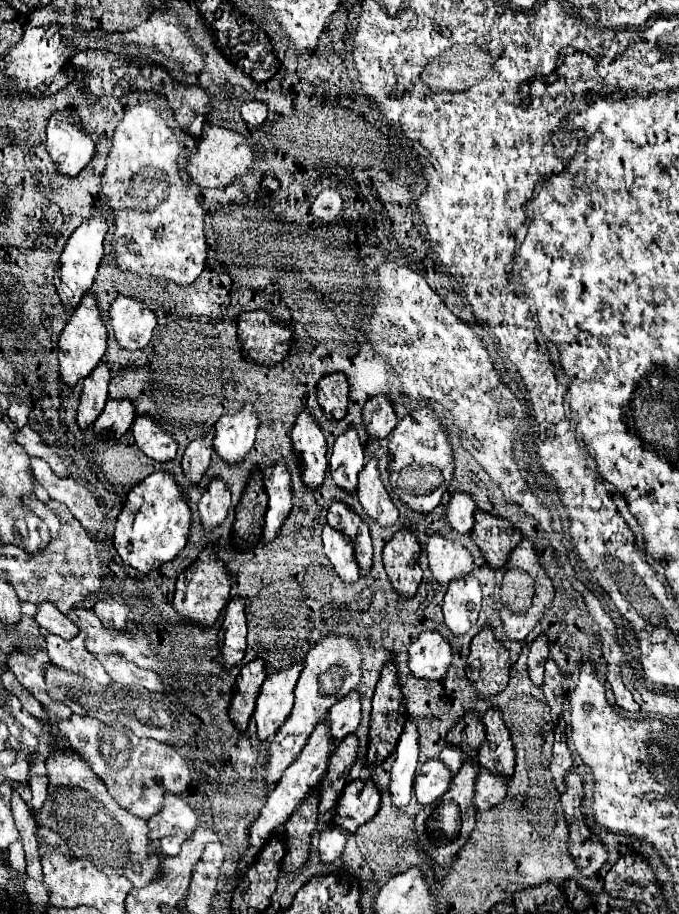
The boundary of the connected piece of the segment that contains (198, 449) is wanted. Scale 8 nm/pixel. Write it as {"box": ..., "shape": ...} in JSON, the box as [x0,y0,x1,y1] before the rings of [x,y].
{"box":[183,429,215,483],"shape":[[[215,429],[207,431],[205,437],[199,437],[199,439],[191,441],[189,447],[187,447],[187,451],[183,455],[183,471],[185,471],[185,477],[191,483],[199,483],[205,469],[209,467],[211,453],[215,451],[213,449],[213,439],[215,439]]]}

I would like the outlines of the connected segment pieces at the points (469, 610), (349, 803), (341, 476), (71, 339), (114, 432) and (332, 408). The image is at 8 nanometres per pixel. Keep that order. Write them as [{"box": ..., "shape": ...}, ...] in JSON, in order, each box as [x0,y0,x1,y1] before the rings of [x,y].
[{"box":[443,573,481,635],"shape":[[[473,573],[453,579],[447,585],[443,617],[455,635],[467,633],[475,623],[481,609],[481,585]]]},{"box":[335,777,381,833],"shape":[[[373,777],[347,783],[337,807],[335,823],[347,833],[355,833],[357,827],[367,823],[381,805],[381,789]]]},{"box":[329,427,365,493],"shape":[[[349,427],[337,437],[333,445],[333,453],[329,459],[333,481],[347,493],[353,493],[357,489],[357,473],[363,469],[363,465],[365,465],[363,445],[359,441],[357,431]]]},{"box":[59,291,107,387],"shape":[[[87,291],[83,295],[83,299],[79,301],[79,305],[75,307],[75,311],[71,313],[69,323],[65,325],[65,329],[59,337],[59,373],[61,373],[61,379],[69,387],[73,387],[79,379],[87,377],[99,365],[105,351],[107,351],[107,327],[103,323],[95,293]]]},{"box":[93,399,135,437],"shape":[[[109,399],[99,419],[93,423],[95,433],[107,433],[111,437],[121,437],[135,419],[135,405],[131,399]]]},{"box":[317,373,349,419],"shape":[[[343,373],[325,375],[317,385],[319,405],[331,419],[343,419],[349,403],[349,383]]]}]

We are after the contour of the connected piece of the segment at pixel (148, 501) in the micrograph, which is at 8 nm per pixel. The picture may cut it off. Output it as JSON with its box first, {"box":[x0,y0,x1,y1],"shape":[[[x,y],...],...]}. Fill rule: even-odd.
{"box":[115,471,193,573],"shape":[[[155,471],[135,485],[117,517],[115,547],[121,559],[141,573],[157,569],[159,565],[175,559],[175,555],[187,545],[191,531],[193,511],[189,507],[185,491],[177,485],[175,477],[165,471]]]}

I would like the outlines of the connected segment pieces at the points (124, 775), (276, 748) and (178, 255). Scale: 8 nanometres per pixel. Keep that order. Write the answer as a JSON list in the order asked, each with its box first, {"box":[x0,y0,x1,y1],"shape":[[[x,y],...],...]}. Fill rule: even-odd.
[{"box":[47,713,191,821],"shape":[[[51,713],[47,715],[51,723],[59,727],[61,735],[67,737],[71,747],[103,779],[113,799],[129,813],[147,821],[161,811],[165,793],[183,793],[189,789],[191,775],[187,763],[175,763],[177,753],[165,753],[163,743],[155,743],[153,739],[139,739],[129,727],[123,727],[121,723],[107,725],[93,717],[81,715],[71,715],[69,719],[61,719]]]},{"box":[265,635,363,789],"shape":[[[327,635],[307,651],[305,669],[295,687],[293,711],[289,719],[281,725],[269,747],[269,765],[265,775],[267,789],[271,789],[281,779],[283,771],[299,757],[315,725],[325,719],[327,711],[335,703],[339,703],[339,699],[343,699],[349,691],[357,689],[361,681],[361,663],[363,663],[363,653],[359,643],[353,637],[345,637],[345,635]]]},{"box":[103,99,207,285],"shape":[[[151,99],[151,101],[145,101],[141,105],[135,105],[131,107],[125,117],[121,119],[121,123],[117,125],[115,129],[115,135],[113,135],[113,147],[111,147],[111,153],[107,157],[107,169],[103,173],[103,195],[107,199],[107,205],[113,209],[113,215],[115,215],[115,241],[113,241],[113,251],[115,251],[115,257],[117,257],[117,265],[121,269],[127,269],[127,271],[135,271],[139,275],[153,275],[153,277],[163,277],[163,279],[171,279],[179,285],[189,285],[193,283],[199,273],[205,269],[205,263],[207,263],[207,237],[205,237],[205,211],[193,191],[193,187],[187,185],[187,181],[183,181],[181,177],[181,171],[179,171],[179,165],[173,163],[173,137],[177,139],[177,133],[173,133],[173,127],[167,123],[167,119],[161,115],[159,111],[159,105],[157,105],[157,99]]]}]

